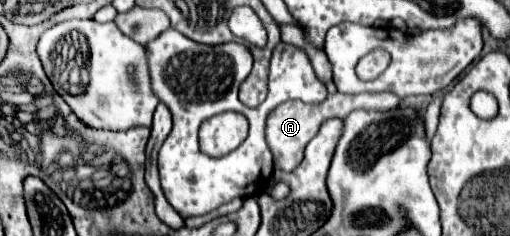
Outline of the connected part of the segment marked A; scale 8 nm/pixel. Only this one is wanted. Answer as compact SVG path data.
M334 93L328 95L326 101L318 105L302 103L302 101L288 101L276 107L268 116L266 122L265 139L272 155L274 155L274 169L280 171L292 171L300 165L304 157L304 147L308 141L318 133L318 127L322 121L330 117L346 117L354 109L376 109L376 111L388 111L396 109L400 103L400 97L394 93L360 93L360 95L344 95L344 93Z

